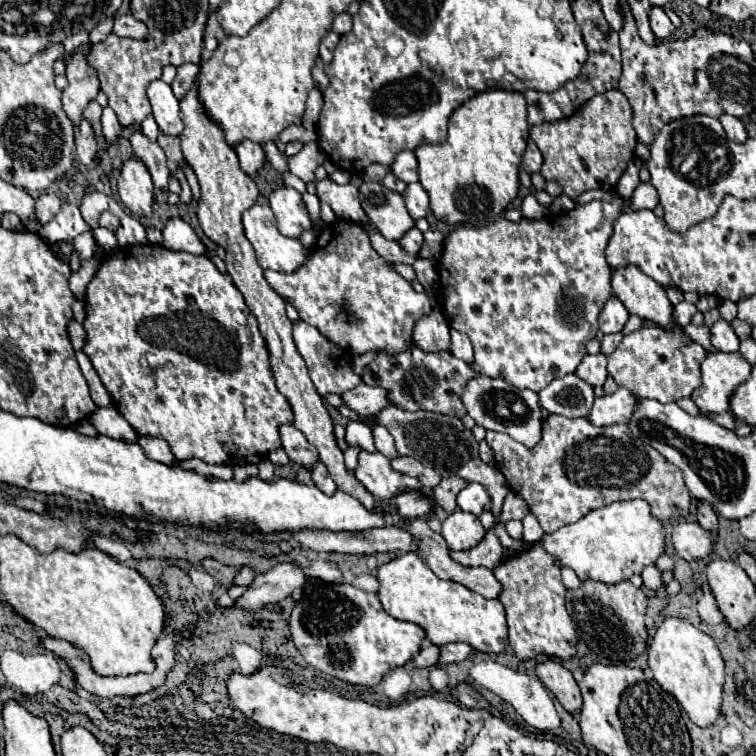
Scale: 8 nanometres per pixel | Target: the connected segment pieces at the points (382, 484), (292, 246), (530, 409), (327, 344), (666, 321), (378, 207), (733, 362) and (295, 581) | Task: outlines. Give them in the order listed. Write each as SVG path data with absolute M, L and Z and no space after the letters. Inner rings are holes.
M359 452L359 466L355 470L355 478L375 496L375 498L391 498L395 490L403 490L403 486L415 486L415 490L427 490L421 486L417 478L401 474L393 470L391 460L381 452Z
M255 204L245 210L243 228L263 269L293 272L305 262L307 250L299 240L287 238L277 230L275 216L267 204Z
M479 374L479 378L473 378L467 384L467 390L463 394L463 404L467 406L467 414L471 418L475 418L475 422L487 430L495 430L495 432L505 432L511 438L515 438L517 442L525 444L525 446L535 446L535 442L539 442L539 434L541 434L541 408L539 408L539 400L537 400L537 392L533 390L519 390L515 386L511 386L509 382L503 382L501 378L487 378L483 374ZM495 406L507 406L511 410L511 418L499 418L493 414Z
M297 320L297 322L293 322L293 338L295 338L299 354L303 356L305 364L307 364L309 376L321 396L343 394L347 390L353 390L357 384L361 384L357 380L357 374L353 374L353 370L351 370L350 359L346 359L348 353L327 338L323 338L317 328L313 328L311 324L307 324L303 320Z
M635 264L611 268L611 288L629 314L635 314L643 320L653 320L665 330L679 328L671 320L673 304L669 302L665 290Z
M363 182L359 188L359 200L373 226L387 240L401 240L403 234L415 226L403 196L387 190L379 182Z
M711 352L701 366L701 386L693 390L691 400L703 414L727 412L727 394L745 382L751 364L739 352Z
M281 562L269 572L259 574L247 588L247 592L235 602L239 608L259 610L261 606L277 604L291 596L297 588L303 588L307 580L305 570L295 562Z

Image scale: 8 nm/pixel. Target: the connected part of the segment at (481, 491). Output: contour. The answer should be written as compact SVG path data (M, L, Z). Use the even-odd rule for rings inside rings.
M477 482L467 484L467 488L459 492L457 506L463 512L471 512L475 516L481 516L485 510L491 508L491 494L483 484L477 484Z

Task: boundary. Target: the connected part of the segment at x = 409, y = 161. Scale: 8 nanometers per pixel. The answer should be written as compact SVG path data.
M403 150L397 154L393 166L391 166L391 172L401 178L403 182L411 184L411 182L417 182L419 180L419 172L417 172L417 158L415 158L415 152L411 150Z

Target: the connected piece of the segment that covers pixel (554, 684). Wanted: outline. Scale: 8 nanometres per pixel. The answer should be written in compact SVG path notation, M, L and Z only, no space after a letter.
M549 658L545 662L539 662L535 672L537 672L537 678L543 682L543 686L551 690L551 694L561 702L561 706L569 714L577 714L581 710L579 686L573 680L571 672L563 668L561 662Z

